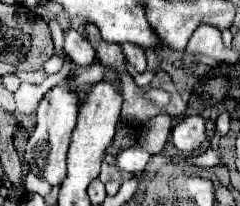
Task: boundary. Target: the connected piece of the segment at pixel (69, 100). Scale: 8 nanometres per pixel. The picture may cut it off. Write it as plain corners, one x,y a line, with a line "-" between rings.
67,80
61,86
51,88
43,96
43,100
37,108
37,128
29,136
29,142
25,148
25,160
31,168
31,172
35,172
39,178
45,178
51,186
59,186
67,176
65,156
69,150
71,132
77,122
77,112
79,112
79,100
77,100
77,94
73,94

